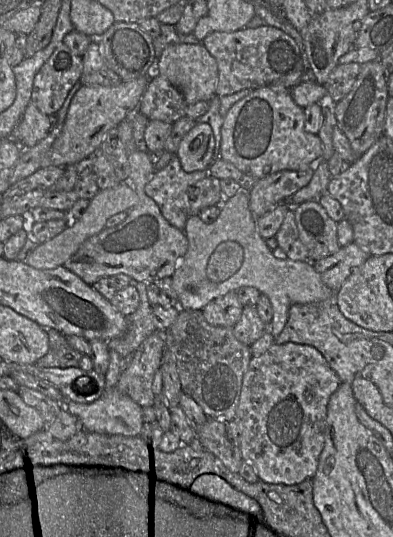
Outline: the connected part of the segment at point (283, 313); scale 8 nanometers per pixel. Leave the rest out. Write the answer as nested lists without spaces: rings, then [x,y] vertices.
[[[240,188],[233,197],[224,199],[220,205],[220,214],[213,223],[204,223],[199,215],[189,216],[184,230],[188,239],[188,249],[171,276],[172,286],[177,293],[175,303],[181,310],[202,310],[209,302],[229,292],[236,292],[245,286],[255,287],[261,294],[268,296],[271,302],[273,317],[267,331],[276,338],[286,325],[289,308],[292,305],[335,299],[335,293],[322,282],[311,261],[276,258],[259,234],[256,220],[249,208],[249,191],[243,188]]]

